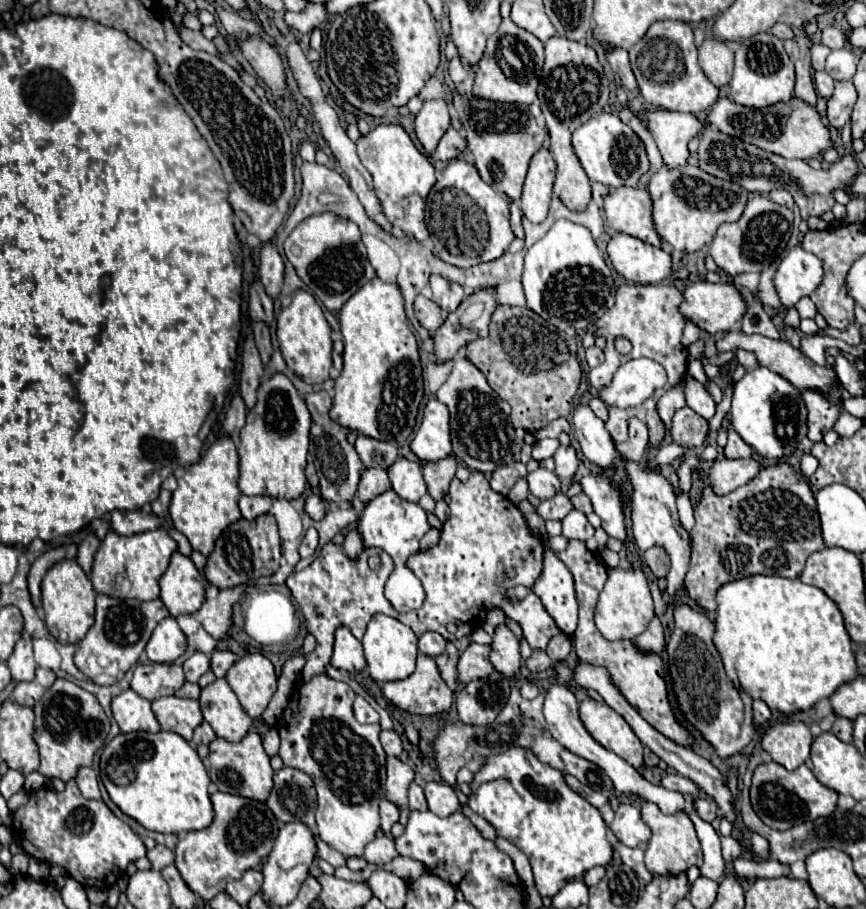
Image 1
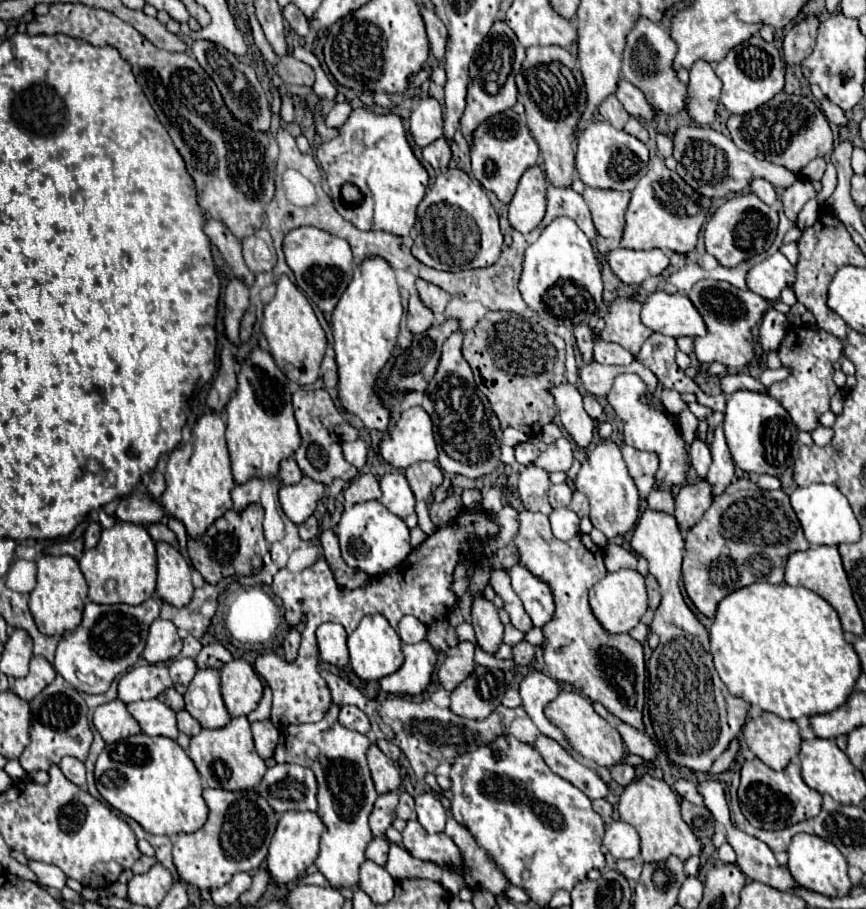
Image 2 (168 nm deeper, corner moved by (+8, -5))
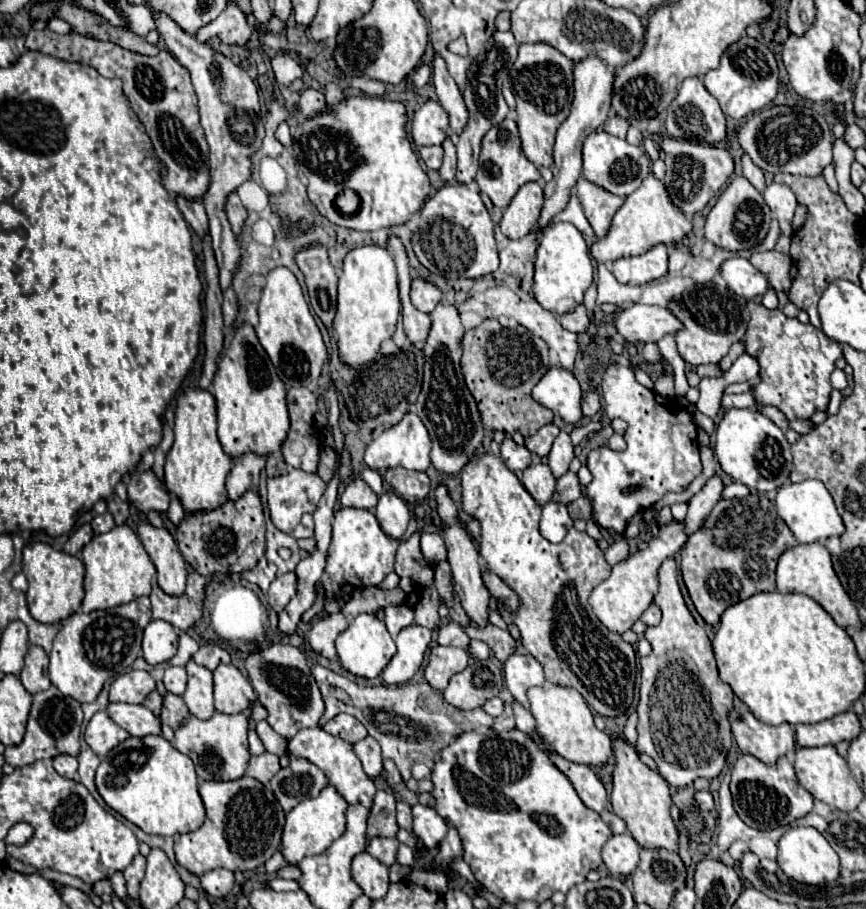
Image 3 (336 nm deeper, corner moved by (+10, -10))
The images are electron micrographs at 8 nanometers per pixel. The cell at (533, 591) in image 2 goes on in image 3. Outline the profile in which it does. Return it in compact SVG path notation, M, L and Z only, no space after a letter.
M484 568L482 570L482 580L484 580L484 586L488 588L488 592L490 592L492 598L496 598L498 602L502 602L510 610L518 608L518 596L514 596L514 592L510 592L510 588L506 588L506 584L502 584L502 580L498 576L494 576L494 572L490 572L488 568Z

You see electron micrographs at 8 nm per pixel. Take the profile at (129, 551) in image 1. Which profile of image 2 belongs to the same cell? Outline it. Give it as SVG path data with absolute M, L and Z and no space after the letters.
M118 521L110 529L102 531L96 549L84 551L80 559L80 569L88 583L90 601L106 605L140 605L150 599L156 589L156 545L146 527Z

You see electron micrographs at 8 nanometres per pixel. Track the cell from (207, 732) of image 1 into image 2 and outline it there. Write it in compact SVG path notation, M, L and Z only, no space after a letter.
M186 709L178 711L176 715L178 715L178 727L180 727L180 731L182 731L182 733L186 733L188 737L196 737L196 735L202 731L200 723L198 723L196 719L192 719L192 717L190 717L190 713L188 713Z

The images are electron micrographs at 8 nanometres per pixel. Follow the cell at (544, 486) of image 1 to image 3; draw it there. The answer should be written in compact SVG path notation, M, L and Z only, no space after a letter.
M532 464L528 466L522 474L520 480L524 484L524 488L532 494L532 498L544 506L550 502L552 494L554 494L554 486L556 486L556 478L552 476L552 470L548 464Z

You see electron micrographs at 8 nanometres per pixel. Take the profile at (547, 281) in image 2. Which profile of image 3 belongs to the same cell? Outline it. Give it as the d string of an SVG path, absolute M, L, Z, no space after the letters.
M556 222L552 224L536 250L536 264L534 264L534 296L536 300L554 314L564 314L574 310L576 304L582 302L586 288L594 282L592 258L584 236L574 228L570 222Z

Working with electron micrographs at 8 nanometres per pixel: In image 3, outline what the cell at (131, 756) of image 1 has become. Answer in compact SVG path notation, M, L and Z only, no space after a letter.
M130 736L118 744L102 758L96 770L96 786L112 810L148 834L184 834L200 828L206 818L192 760L162 736Z

